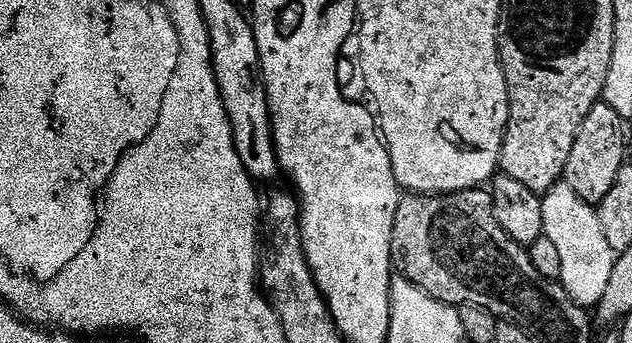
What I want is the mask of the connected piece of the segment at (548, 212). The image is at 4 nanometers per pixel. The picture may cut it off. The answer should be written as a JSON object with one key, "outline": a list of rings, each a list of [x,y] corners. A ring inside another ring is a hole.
{"outline":[[[551,191],[542,198],[543,206],[541,207],[541,215],[543,216],[543,236],[549,239],[549,243],[555,248],[555,254],[559,260],[559,275],[558,280],[563,281],[563,289],[572,297],[573,300],[579,304],[579,307],[587,307],[583,305],[591,305],[591,307],[598,306],[601,295],[605,295],[605,286],[609,283],[609,275],[615,266],[616,254],[612,253],[611,248],[605,243],[605,235],[601,231],[601,223],[599,222],[598,212],[592,206],[587,205],[579,197],[572,197],[566,191]]]}

